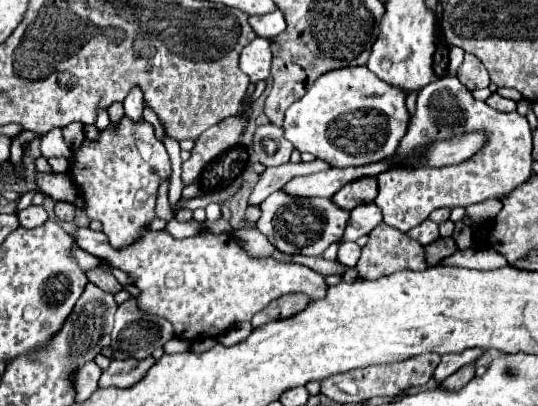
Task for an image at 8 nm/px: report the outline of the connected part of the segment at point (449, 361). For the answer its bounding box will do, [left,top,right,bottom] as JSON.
[433,348,483,384]

